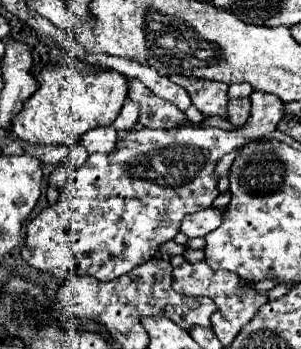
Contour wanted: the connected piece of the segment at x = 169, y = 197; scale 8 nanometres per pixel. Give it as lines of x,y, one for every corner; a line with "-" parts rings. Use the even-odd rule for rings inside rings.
255,90
251,94
251,104
251,120
247,120
247,126
233,132
205,126
189,126
181,130
141,128
121,136
113,152
91,154
85,164
81,164
69,176
59,192
59,200
41,210
27,224
27,238
21,250
23,258
33,268
49,272
59,280
69,280
73,276
85,274
91,274
97,280
117,280
119,276
131,272
135,266
151,260
159,252
163,242
175,238
185,214
211,208
213,200
219,194
215,174
217,162
227,152
235,150
235,146
243,146
249,140
273,132
277,128
277,122
283,118
283,100
279,100
279,96
275,94

